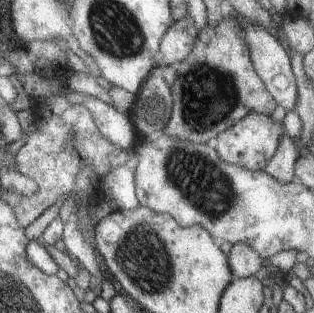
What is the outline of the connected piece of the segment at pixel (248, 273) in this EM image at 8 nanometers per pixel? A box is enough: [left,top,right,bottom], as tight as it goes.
[226,243,264,279]

